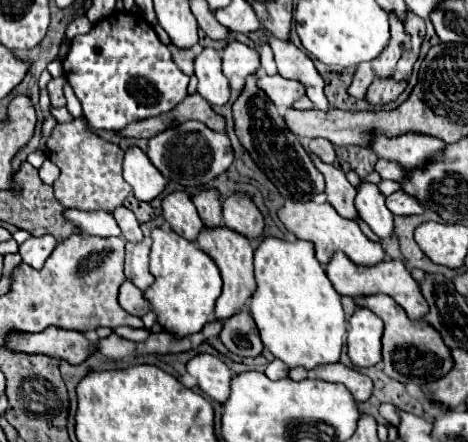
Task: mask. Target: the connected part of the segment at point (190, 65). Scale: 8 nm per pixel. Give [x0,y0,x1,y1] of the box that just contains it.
[168,45,200,75]

